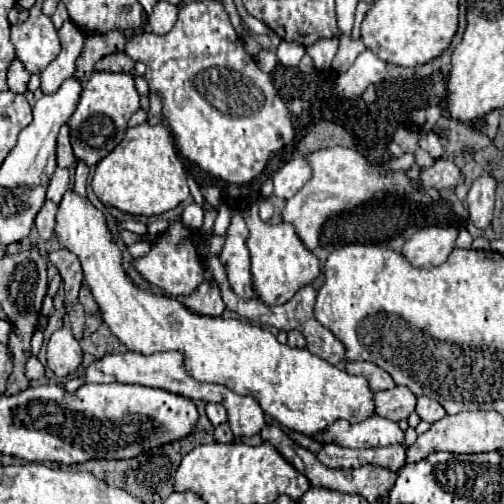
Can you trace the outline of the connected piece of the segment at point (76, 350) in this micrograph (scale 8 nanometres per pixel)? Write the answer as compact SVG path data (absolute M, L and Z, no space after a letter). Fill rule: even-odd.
M64 323L62 329L52 333L48 339L48 367L58 377L68 377L82 363L83 351L77 339L72 335L70 323Z

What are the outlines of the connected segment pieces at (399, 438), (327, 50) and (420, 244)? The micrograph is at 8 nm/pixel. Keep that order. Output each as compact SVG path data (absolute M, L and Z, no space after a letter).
M372 415L360 423L350 423L346 419L334 421L330 427L314 435L318 443L334 443L340 447L386 447L400 445L404 441L404 431L394 421Z
M330 37L330 39L322 39L322 41L316 41L314 45L310 45L306 49L306 53L314 59L316 67L318 69L328 69L334 55L336 55L336 49L338 49L338 39L336 37Z
M426 227L412 233L404 247L402 257L420 269L442 265L454 249L458 231L454 227Z

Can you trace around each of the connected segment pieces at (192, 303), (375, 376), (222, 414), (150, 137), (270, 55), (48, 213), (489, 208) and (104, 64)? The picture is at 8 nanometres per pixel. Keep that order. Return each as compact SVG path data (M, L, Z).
M204 281L200 283L190 295L180 295L178 297L186 307L190 307L194 313L202 315L222 315L224 311L224 301L220 297L220 287L216 281Z
M346 361L346 371L350 375L366 377L372 391L384 391L384 389L392 389L396 385L394 379L384 369L380 369L374 363L368 363L368 361Z
M208 403L208 405L206 405L206 413L208 413L208 419L210 419L214 425L226 423L226 409L224 409L220 403Z
M148 123L130 127L122 143L96 165L92 189L106 207L116 207L124 213L144 217L170 211L190 195L184 179L184 165L164 123L154 127Z
M263 49L256 56L256 62L259 67L267 73L272 72L272 70L277 65L276 53L274 50Z
M48 199L44 203L44 207L40 209L40 213L36 215L36 231L38 235L44 239L44 241L50 241L52 239L52 233L54 233L54 215L56 215L56 205Z
M482 173L468 191L468 209L470 219L476 223L476 227L484 229L490 225L492 213L494 213L494 191L496 191L496 177L490 173Z
M124 51L106 55L106 57L102 57L94 65L94 71L122 71L122 73L132 73L132 69L134 69L134 61Z

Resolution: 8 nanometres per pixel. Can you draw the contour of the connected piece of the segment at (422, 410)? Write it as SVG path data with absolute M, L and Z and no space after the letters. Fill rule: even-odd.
M418 397L416 413L422 421L428 421L428 423L436 423L438 419L442 419L446 415L442 405L438 405L438 401L434 401L430 397Z

